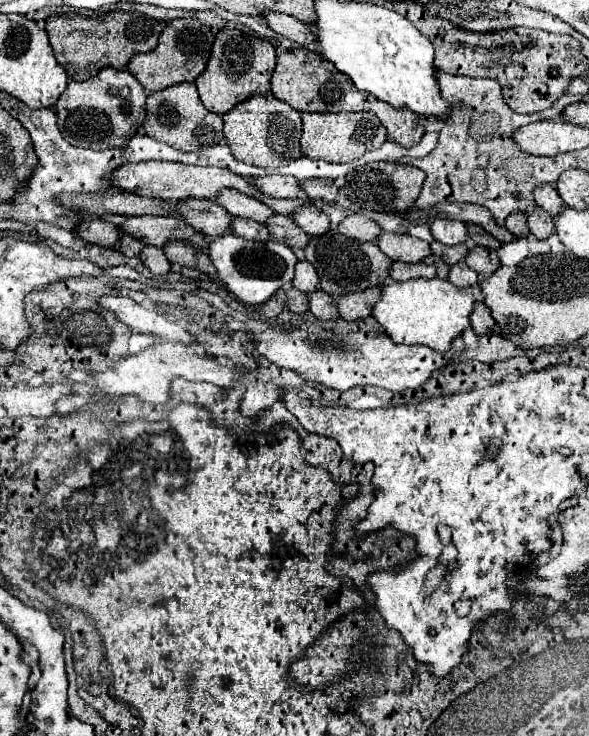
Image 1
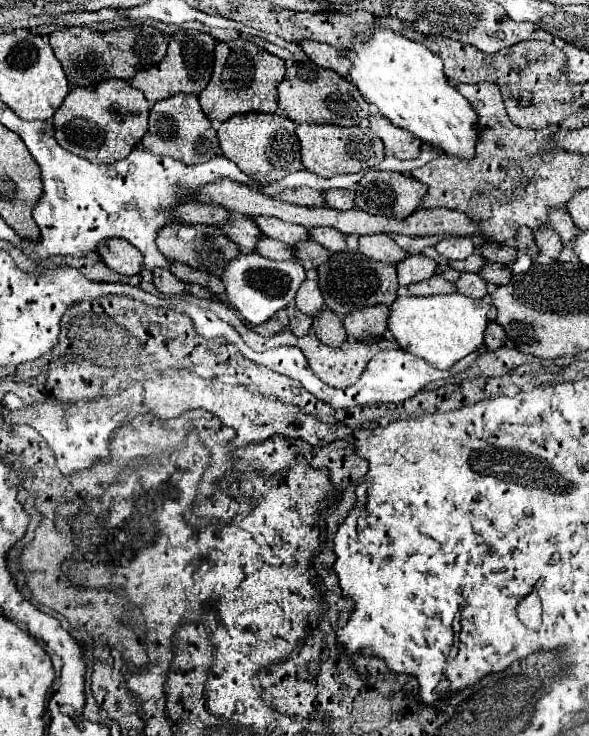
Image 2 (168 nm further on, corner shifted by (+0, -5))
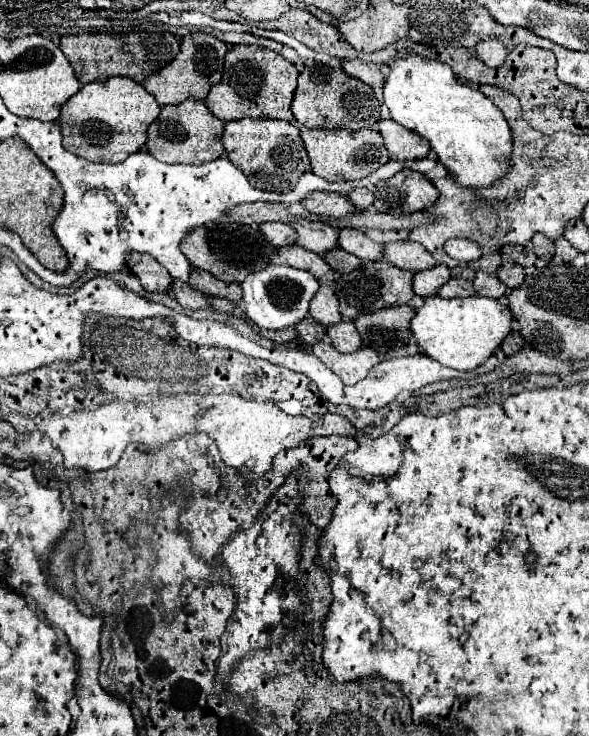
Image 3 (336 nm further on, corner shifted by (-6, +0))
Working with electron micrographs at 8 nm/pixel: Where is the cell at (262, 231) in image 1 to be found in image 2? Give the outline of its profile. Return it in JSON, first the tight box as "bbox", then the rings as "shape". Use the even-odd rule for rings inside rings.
{"bbox":[255,236,293,260],"shape":[[[259,236],[259,244],[257,244],[255,250],[257,250],[261,256],[271,258],[271,260],[293,260],[293,250],[291,250],[291,246],[279,242],[279,240],[267,238],[267,236]]]}

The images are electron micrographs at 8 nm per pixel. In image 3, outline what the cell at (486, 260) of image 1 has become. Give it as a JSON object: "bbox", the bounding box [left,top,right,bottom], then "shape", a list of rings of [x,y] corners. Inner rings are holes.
{"bbox":[497,263,525,289],"shape":[[[505,263],[505,265],[499,267],[497,277],[499,277],[509,289],[515,289],[515,287],[521,287],[521,283],[525,281],[525,269],[519,267],[517,263]]]}

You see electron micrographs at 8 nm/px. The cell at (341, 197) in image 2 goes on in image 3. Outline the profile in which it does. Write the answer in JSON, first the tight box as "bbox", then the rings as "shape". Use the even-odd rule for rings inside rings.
{"bbox":[347,189,373,211],"shape":[[[355,189],[353,193],[349,193],[347,195],[347,199],[359,209],[359,211],[365,211],[365,209],[369,209],[371,205],[373,205],[373,193],[371,191],[367,191],[367,189]]]}

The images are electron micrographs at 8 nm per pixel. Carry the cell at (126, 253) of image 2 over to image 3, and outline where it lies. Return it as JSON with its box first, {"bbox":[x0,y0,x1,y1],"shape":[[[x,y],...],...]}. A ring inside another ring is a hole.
{"bbox":[129,253,173,293],"shape":[[[131,253],[129,255],[129,269],[139,277],[141,285],[147,291],[169,293],[173,277],[151,257],[145,253]]]}

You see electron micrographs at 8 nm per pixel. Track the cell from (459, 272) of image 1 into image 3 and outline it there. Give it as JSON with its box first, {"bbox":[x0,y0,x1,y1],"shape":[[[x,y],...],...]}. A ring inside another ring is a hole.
{"bbox":[473,273,507,299],"shape":[[[477,273],[473,285],[475,285],[477,295],[483,295],[483,297],[499,299],[499,297],[503,297],[507,293],[507,287],[497,277],[493,277],[489,273]]]}

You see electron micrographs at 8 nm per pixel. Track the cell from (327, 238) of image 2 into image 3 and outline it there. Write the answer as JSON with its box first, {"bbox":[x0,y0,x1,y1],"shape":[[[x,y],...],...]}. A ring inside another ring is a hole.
{"bbox":[339,227,383,261],"shape":[[[345,227],[339,231],[339,247],[343,247],[347,253],[357,255],[359,259],[367,261],[381,261],[383,259],[383,245],[371,241],[361,229]]]}

